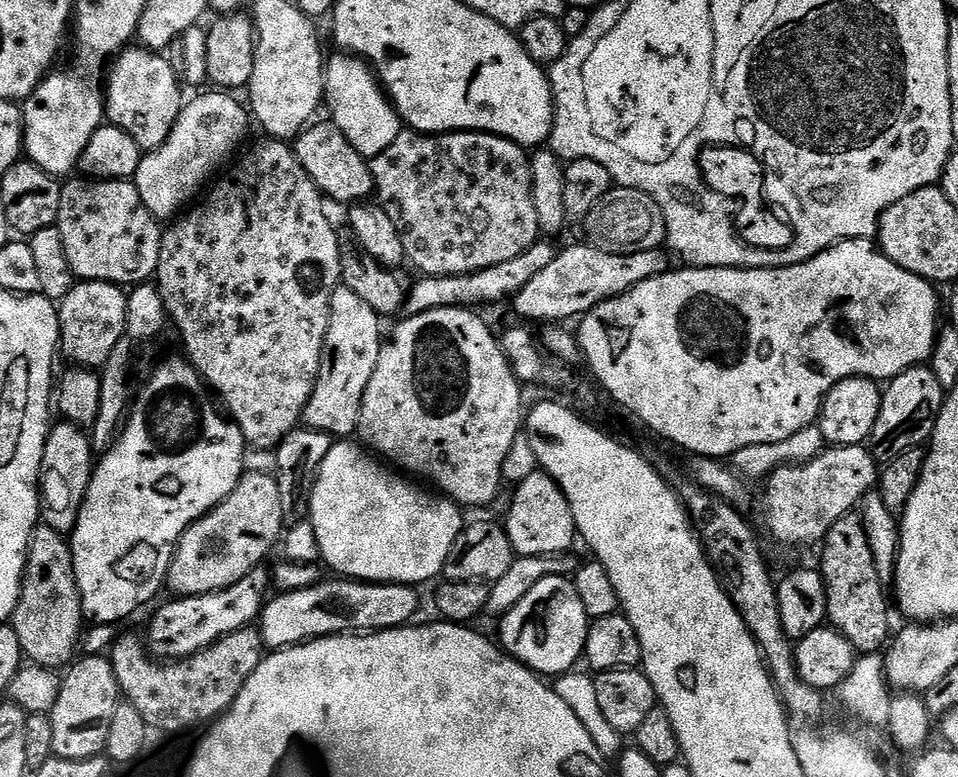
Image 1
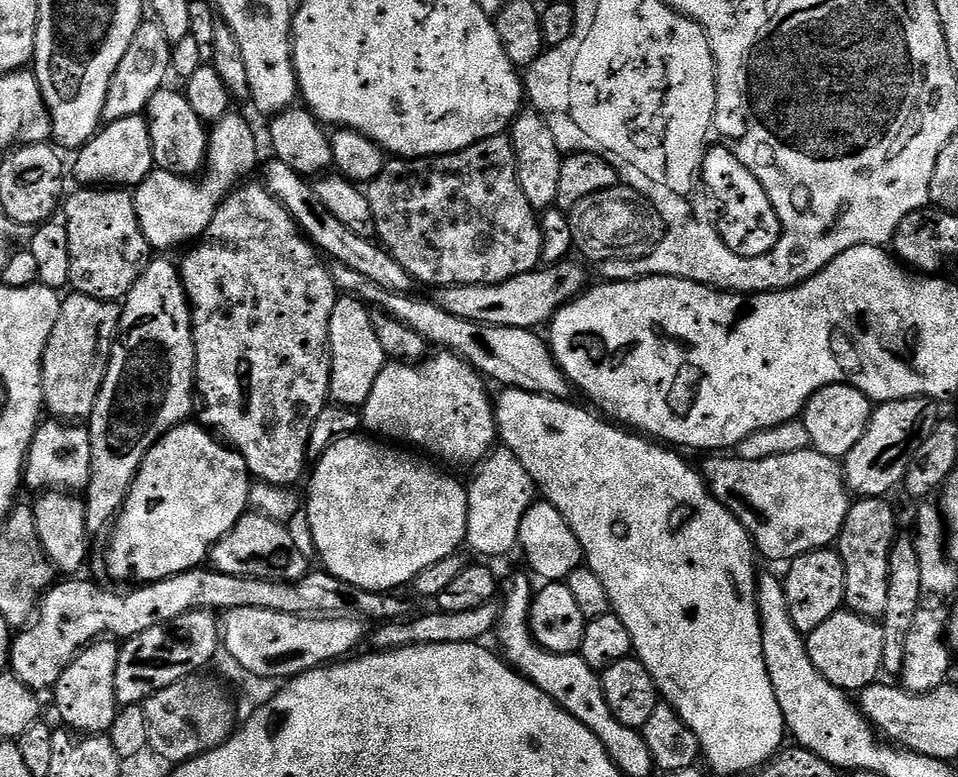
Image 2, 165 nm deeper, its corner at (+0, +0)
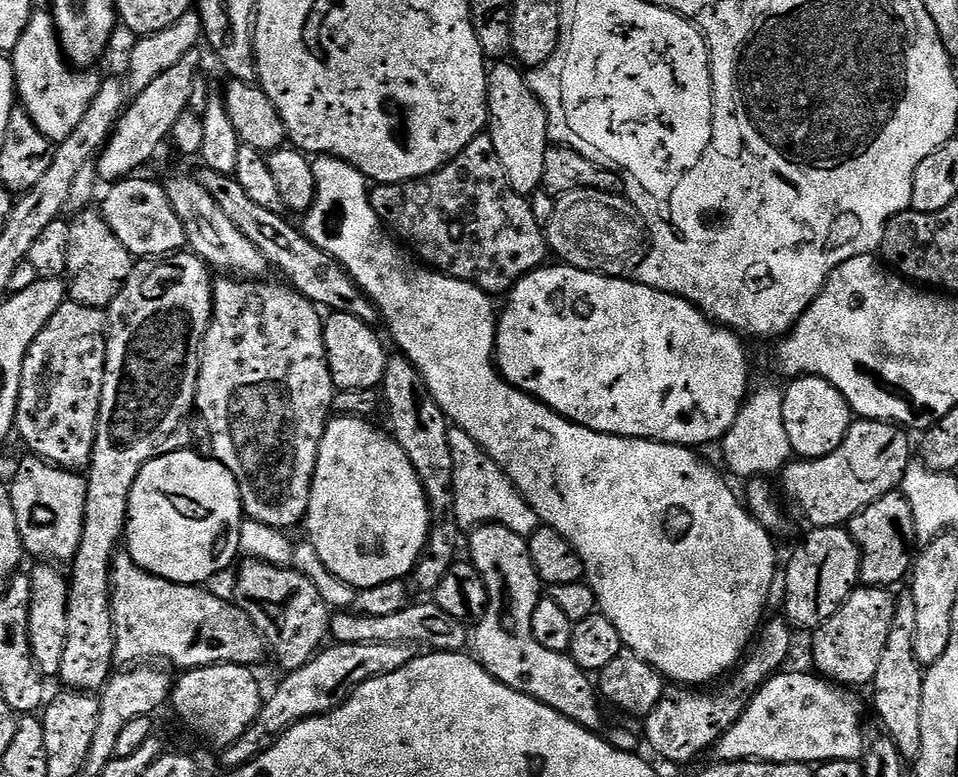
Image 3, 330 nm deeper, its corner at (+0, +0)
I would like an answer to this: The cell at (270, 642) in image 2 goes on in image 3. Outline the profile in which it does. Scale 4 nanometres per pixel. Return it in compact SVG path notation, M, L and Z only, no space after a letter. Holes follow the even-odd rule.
M127 554L115 557L112 569L112 621L116 627L116 658L120 666L132 666L137 662L152 662L157 656L187 670L208 667L211 664L243 664L253 666L265 659L266 641L256 631L250 618L235 603L223 600L203 587L191 584L175 584L145 572Z

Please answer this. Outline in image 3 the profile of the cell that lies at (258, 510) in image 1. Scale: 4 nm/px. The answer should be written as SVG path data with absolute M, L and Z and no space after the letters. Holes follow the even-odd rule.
M251 558L243 562L245 564L239 565L240 573L236 576L236 607L247 614L256 631L263 635L267 647L276 651L276 660L284 667L285 673L306 666L306 662L310 662L310 658L325 647L330 636L330 611L324 605L324 596L319 586L306 573L295 572L292 566L277 566Z

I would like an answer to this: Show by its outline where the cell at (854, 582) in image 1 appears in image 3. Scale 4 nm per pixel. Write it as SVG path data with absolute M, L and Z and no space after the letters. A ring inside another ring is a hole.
M900 490L886 493L848 521L846 527L852 534L852 541L860 548L861 585L891 589L896 586L892 584L911 573L918 552L915 522L907 495Z

